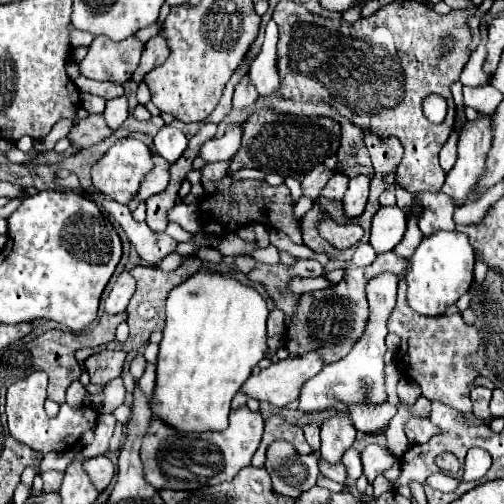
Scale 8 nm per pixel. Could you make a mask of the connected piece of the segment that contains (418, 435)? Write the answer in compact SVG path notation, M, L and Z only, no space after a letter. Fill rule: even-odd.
M413 418L405 424L405 432L411 444L423 444L437 432L437 428L433 428L433 424L427 418Z

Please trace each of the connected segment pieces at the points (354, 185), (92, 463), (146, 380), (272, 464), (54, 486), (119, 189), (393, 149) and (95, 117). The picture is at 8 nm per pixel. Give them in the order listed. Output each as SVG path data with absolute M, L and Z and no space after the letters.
M359 174L349 180L349 188L343 198L343 208L349 218L355 218L363 212L367 204L367 196L369 196L369 182L371 178L367 174Z
M105 454L93 456L85 460L85 472L89 472L93 484L97 484L97 488L103 490L115 476L115 464Z
M147 362L145 374L143 374L141 380L139 380L139 390L145 394L147 400L153 398L153 384L155 384L155 364Z
M275 442L267 450L265 468L271 474L275 492L297 498L301 492L307 492L317 484L319 476L319 452L301 456L287 442Z
M49 470L49 472L43 472L41 478L43 478L43 490L45 492L59 492L61 480L63 480L63 472Z
M121 138L107 150L107 154L101 160L95 162L91 176L93 176L93 186L99 192L103 192L105 196L113 198L119 204L129 204L137 196L141 182L151 170L153 170L153 158L147 144L135 138Z
M365 134L365 144L367 144L367 150L371 154L375 174L387 176L389 172L393 172L399 166L401 158L403 158L403 148L395 138L377 140L377 136Z
M89 114L71 128L67 138L71 140L71 144L81 144L81 148L89 148L111 136L111 132L113 130L107 126L103 114Z

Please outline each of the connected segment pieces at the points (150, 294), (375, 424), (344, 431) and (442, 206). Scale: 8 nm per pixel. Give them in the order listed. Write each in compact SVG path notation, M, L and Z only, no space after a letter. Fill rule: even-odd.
M189 254L189 256L183 256L183 264L173 272L162 272L144 266L135 266L131 269L131 276L137 280L137 290L135 290L135 294L133 294L129 306L127 306L129 338L123 344L119 344L121 350L125 350L125 352L141 350L141 346L145 346L149 342L149 336L155 330L163 330L163 324L165 324L165 296L169 294L169 288L181 284L181 280L189 278L193 272L197 272L197 268L201 268L201 258Z
M383 404L381 408L351 408L351 420L359 432L373 432L385 428L395 412L397 408L391 404Z
M341 412L325 420L321 428L321 448L319 448L321 458L331 464L339 464L343 460L345 450L353 444L355 434L357 430L351 426L349 418Z
M421 192L413 198L413 210L419 210L417 224L423 234L433 234L437 230L453 230L455 204L445 192Z

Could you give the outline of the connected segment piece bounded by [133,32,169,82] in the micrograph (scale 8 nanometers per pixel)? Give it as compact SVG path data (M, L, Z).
M163 32L155 34L147 44L145 44L145 50L143 50L143 56L141 56L141 62L139 62L139 68L133 72L133 80L135 82L141 82L141 78L155 66L163 64L169 56L169 46L167 46L167 38Z

